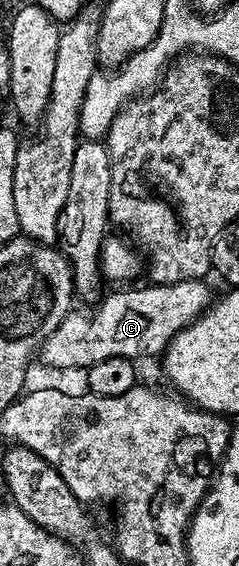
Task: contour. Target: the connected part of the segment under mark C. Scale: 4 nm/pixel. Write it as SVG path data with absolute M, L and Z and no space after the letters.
M192 279L178 283L161 283L137 287L134 291L113 291L94 311L93 316L84 315L78 309L70 310L63 317L59 329L47 337L39 352L39 363L45 367L54 367L57 371L73 371L76 367L88 369L99 365L99 361L107 361L107 357L123 357L140 361L148 355L160 356L169 343L187 325L191 325L211 305L208 282Z

